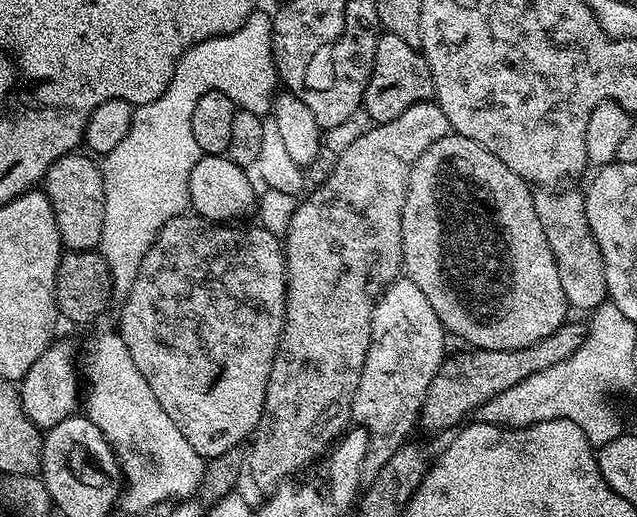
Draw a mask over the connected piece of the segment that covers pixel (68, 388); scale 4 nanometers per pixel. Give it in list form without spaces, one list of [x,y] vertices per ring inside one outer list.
[[[57,339],[46,349],[38,362],[26,370],[23,380],[18,384],[22,410],[30,422],[41,430],[53,428],[67,416],[77,411],[82,400],[82,376],[78,371],[78,352],[72,349],[68,340]]]

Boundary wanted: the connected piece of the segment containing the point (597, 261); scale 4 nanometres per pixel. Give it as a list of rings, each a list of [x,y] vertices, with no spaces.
[[[567,188],[560,190],[565,192],[533,191],[534,210],[538,210],[538,222],[542,222],[542,230],[546,230],[546,242],[550,242],[550,250],[558,266],[558,278],[562,281],[562,294],[566,294],[573,309],[591,310],[608,300],[606,266],[602,262],[602,250],[598,250],[598,242],[584,213],[584,192]]]

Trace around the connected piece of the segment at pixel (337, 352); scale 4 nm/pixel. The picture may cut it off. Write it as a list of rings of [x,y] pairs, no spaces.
[[[425,102],[410,106],[410,110],[402,110],[398,118],[376,124],[369,132],[368,129],[361,131],[349,148],[337,155],[337,166],[330,178],[315,189],[313,196],[305,195],[297,203],[288,231],[282,236],[288,275],[284,334],[270,370],[264,409],[256,431],[250,437],[252,449],[248,452],[248,460],[246,456],[246,472],[248,468],[253,482],[264,494],[291,481],[295,472],[310,467],[316,459],[319,461],[349,427],[352,395],[358,386],[358,378],[362,378],[362,366],[370,344],[372,305],[381,289],[402,272],[402,210],[410,174],[418,158],[449,132],[448,119],[439,104]]]

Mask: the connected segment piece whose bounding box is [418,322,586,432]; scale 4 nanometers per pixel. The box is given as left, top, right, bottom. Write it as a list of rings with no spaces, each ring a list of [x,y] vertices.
[[[565,322],[554,330],[552,336],[542,338],[525,348],[518,350],[464,350],[457,356],[449,355],[440,364],[435,378],[426,390],[426,398],[420,407],[419,427],[428,432],[444,432],[447,428],[455,429],[469,419],[490,398],[510,390],[510,386],[518,386],[530,374],[538,374],[538,370],[550,370],[550,366],[558,366],[558,362],[566,362],[582,346],[586,335],[583,323]]]

